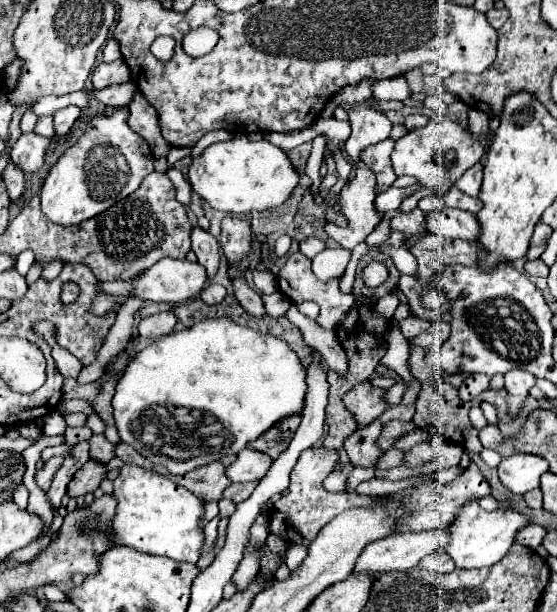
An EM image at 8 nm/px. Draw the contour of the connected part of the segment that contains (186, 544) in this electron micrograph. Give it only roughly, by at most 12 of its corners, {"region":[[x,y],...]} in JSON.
{"region":[[155,471],[113,479],[115,545],[197,563],[203,503]]}

